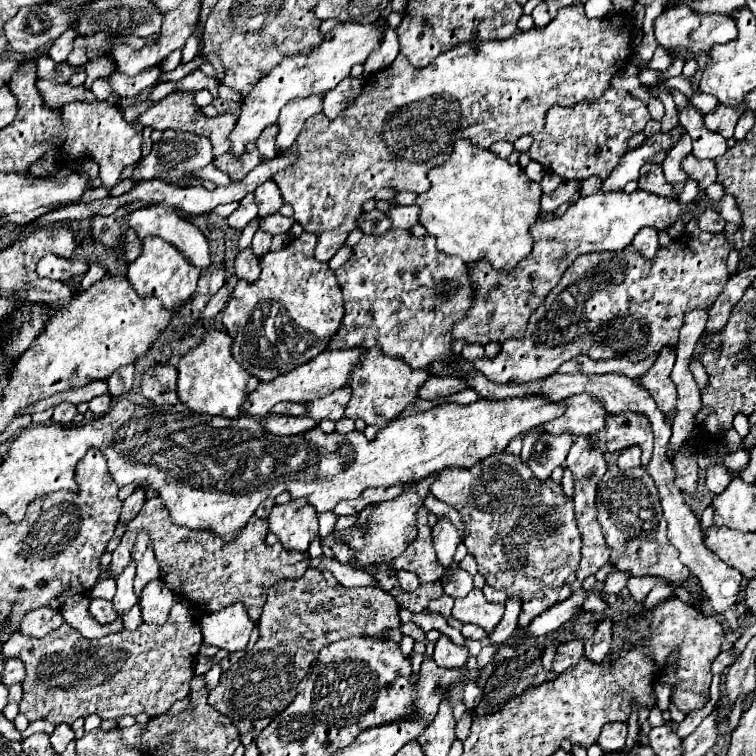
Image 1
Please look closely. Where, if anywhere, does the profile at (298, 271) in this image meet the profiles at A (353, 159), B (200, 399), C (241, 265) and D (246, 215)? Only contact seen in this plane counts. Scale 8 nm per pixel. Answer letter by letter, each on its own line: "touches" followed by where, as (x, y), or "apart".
A: touches (315, 246)
B: touches (233, 355)
C: touches (257, 277)
D: apart

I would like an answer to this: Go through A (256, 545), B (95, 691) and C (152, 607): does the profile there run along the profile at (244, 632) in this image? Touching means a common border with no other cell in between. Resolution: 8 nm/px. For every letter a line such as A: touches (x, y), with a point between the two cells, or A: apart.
A: touches (232, 604)
B: touches (200, 630)
C: apart

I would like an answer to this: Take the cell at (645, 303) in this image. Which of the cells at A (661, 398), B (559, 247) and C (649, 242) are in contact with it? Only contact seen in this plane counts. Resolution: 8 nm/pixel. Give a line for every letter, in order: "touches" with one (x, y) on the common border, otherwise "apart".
A: touches (665, 346)
B: touches (557, 283)
C: touches (643, 255)

